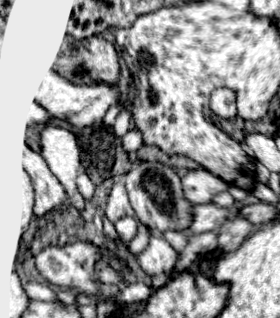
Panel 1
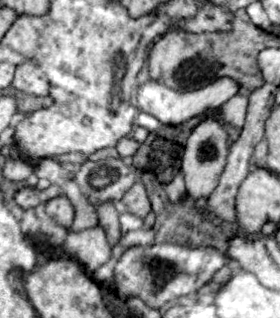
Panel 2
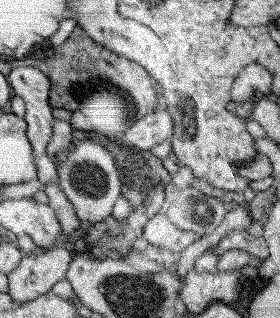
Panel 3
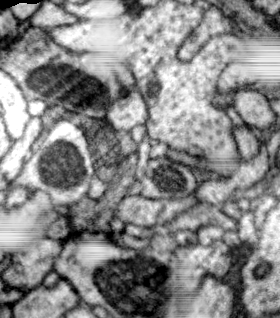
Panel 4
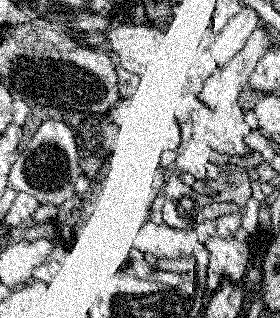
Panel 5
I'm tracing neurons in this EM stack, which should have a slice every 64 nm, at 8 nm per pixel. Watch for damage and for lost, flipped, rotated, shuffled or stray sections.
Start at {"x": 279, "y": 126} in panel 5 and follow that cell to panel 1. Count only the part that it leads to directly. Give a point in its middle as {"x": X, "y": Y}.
{"x": 273, "y": 160}

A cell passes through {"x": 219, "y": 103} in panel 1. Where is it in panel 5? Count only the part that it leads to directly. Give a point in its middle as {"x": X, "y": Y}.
{"x": 272, "y": 72}

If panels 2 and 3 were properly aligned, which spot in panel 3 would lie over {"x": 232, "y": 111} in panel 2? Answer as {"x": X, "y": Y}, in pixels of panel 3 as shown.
{"x": 68, "y": 139}

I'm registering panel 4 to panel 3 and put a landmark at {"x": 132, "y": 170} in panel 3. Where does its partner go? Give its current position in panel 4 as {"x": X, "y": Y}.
{"x": 103, "y": 155}

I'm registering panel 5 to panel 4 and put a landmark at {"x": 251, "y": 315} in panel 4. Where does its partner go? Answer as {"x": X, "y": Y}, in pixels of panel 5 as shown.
{"x": 261, "y": 316}

